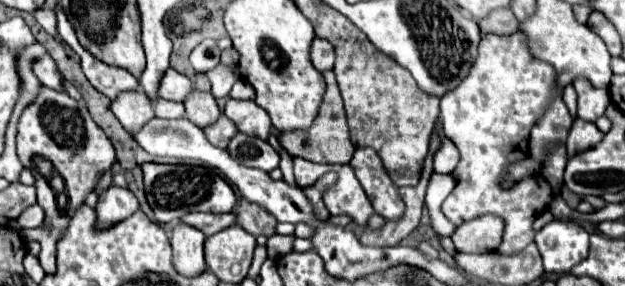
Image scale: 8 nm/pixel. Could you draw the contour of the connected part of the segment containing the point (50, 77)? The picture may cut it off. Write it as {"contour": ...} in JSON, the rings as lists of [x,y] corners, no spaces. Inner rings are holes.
{"contour":[[[44,55],[38,59],[38,63],[34,65],[34,73],[38,75],[38,79],[50,87],[50,89],[58,89],[58,91],[64,91],[64,77],[62,73],[58,71],[54,59],[50,55]]]}

